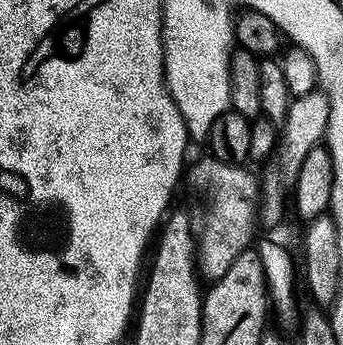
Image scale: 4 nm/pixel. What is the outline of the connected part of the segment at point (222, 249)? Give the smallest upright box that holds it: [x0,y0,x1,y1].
[185,154,260,282]

